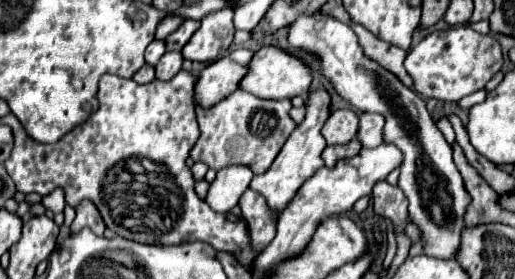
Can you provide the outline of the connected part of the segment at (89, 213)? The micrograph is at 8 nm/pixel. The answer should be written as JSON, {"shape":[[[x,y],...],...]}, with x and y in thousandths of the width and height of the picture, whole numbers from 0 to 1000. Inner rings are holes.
{"shape":[[[159,720],[159,728],[148,742],[148,785],[140,792],[136,828],[140,828],[140,835],[151,835],[155,821],[171,814],[188,842],[200,842],[206,817],[200,796],[194,763],[190,763],[190,749],[186,749],[175,720]]]}

